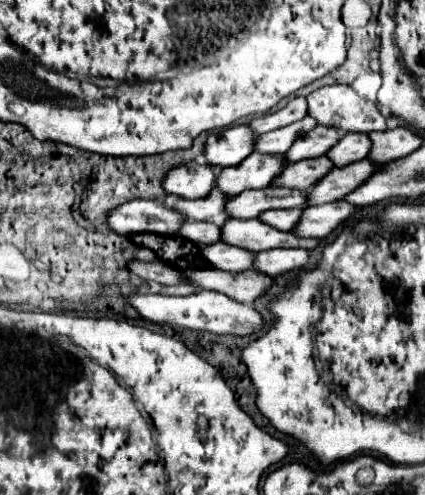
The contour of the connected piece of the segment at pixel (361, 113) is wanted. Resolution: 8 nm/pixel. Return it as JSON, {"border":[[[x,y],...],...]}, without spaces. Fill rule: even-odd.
{"border":[[[342,84],[324,86],[308,94],[306,100],[308,100],[308,114],[322,126],[332,126],[344,132],[364,132],[364,134],[372,130],[386,130],[386,118],[378,112],[376,104],[358,96],[350,86],[342,86]]]}

